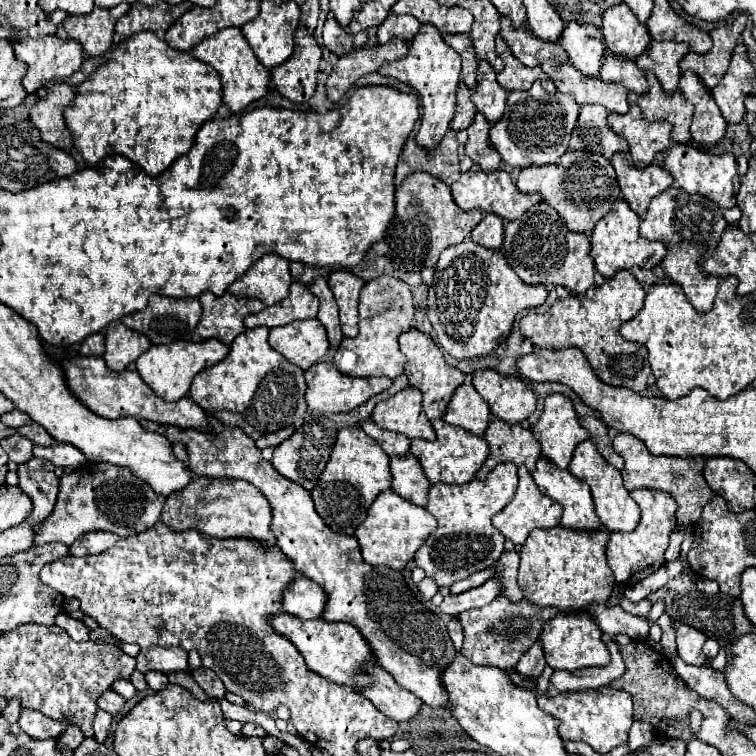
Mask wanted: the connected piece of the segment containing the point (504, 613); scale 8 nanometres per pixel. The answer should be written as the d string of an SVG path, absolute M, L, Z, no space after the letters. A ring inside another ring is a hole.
M498 596L494 602L466 610L458 616L458 622L464 630L464 646L462 654L480 666L496 666L496 668L514 668L522 654L538 640L538 632L544 622L552 616L558 616L562 610L554 606L536 606L528 600L512 602L506 596Z

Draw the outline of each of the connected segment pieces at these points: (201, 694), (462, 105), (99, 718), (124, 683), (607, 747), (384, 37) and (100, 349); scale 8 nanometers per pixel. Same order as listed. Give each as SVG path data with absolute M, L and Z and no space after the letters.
M168 672L168 680L170 680L172 684L178 684L178 686L190 690L190 692L194 694L194 698L198 698L198 700L202 700L202 702L212 700L212 698L196 684L196 680L192 678L190 672Z
M464 84L458 86L458 92L456 92L456 114L450 122L450 128L452 130L464 130L472 124L474 120L474 114L476 114L476 106L472 104L470 96L472 96L474 88L468 88Z
M98 710L96 712L96 718L94 718L94 738L98 742L104 742L106 740L108 730L110 730L110 724L112 724L112 714L108 714L104 710Z
M118 680L118 684L114 684L112 690L116 690L116 692L118 692L120 696L124 696L126 700L130 700L130 698L136 696L136 688L134 688L132 682L128 682L128 680Z
M602 686L598 690L580 690L580 692L562 692L558 696L550 696L548 692L538 696L538 706L560 720L558 732L566 742L586 742L596 752L608 754L612 748L628 742L628 730L634 722L632 716L632 698L624 690L616 690L612 686Z
M388 16L380 26L378 26L378 42L384 44L390 38L404 38L412 40L412 36L418 32L420 22L414 16Z
M92 334L88 336L78 350L80 356L102 356L104 354L104 336L102 334Z

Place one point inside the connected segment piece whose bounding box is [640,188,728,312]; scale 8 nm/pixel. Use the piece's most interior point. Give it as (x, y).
(690, 225)

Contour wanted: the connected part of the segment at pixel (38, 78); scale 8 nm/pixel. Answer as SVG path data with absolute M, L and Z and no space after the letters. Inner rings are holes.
M54 36L24 38L14 44L18 60L28 64L22 80L28 94L42 88L52 78L66 78L82 66L82 44Z

